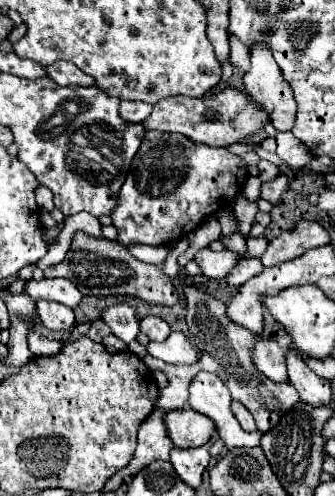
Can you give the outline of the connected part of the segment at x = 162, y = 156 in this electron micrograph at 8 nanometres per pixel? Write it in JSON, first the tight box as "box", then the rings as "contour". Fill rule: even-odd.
{"box":[111,131,249,245],"contour":[[[145,131],[145,139],[131,161],[131,167],[127,171],[127,179],[119,191],[117,207],[111,211],[111,219],[115,227],[119,229],[117,241],[123,245],[129,243],[145,243],[145,245],[169,245],[171,241],[177,241],[191,233],[201,221],[205,221],[209,215],[223,209],[225,199],[225,183],[233,179],[237,183],[235,195],[249,177],[249,169],[245,161],[237,155],[233,155],[227,149],[213,149],[201,143],[193,143],[191,139],[175,133],[163,133],[163,131]]]}

